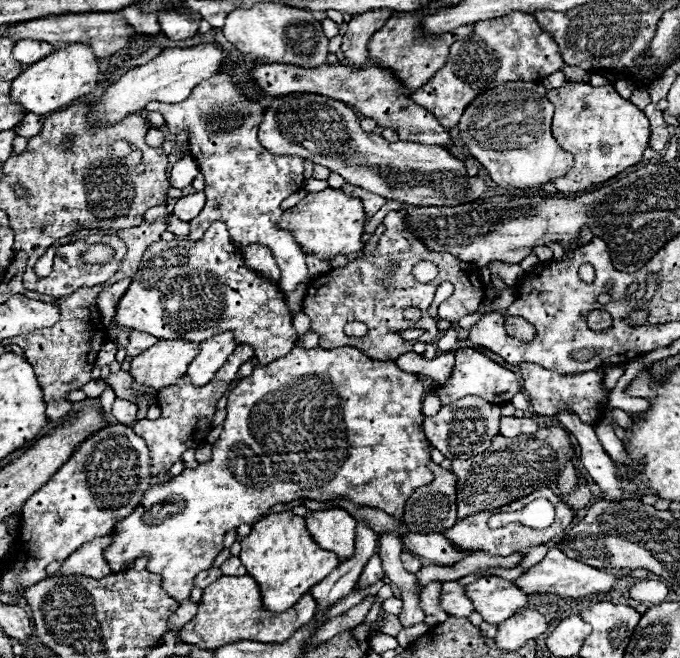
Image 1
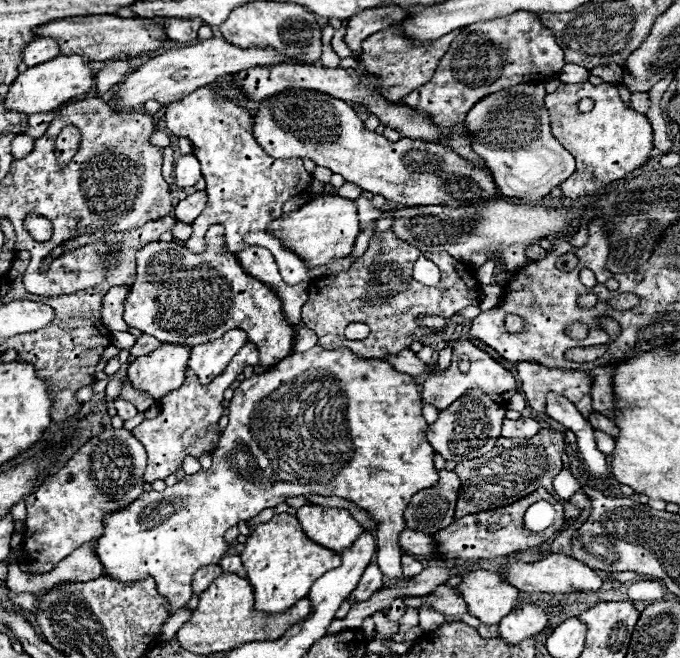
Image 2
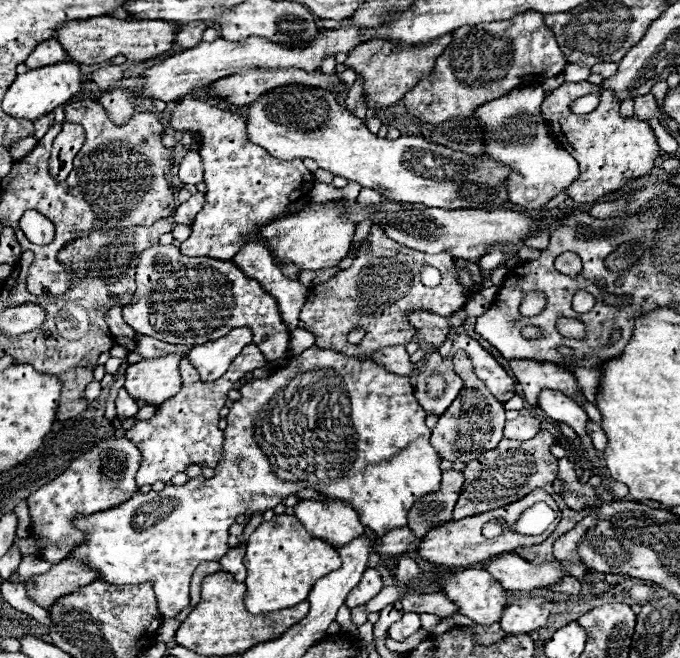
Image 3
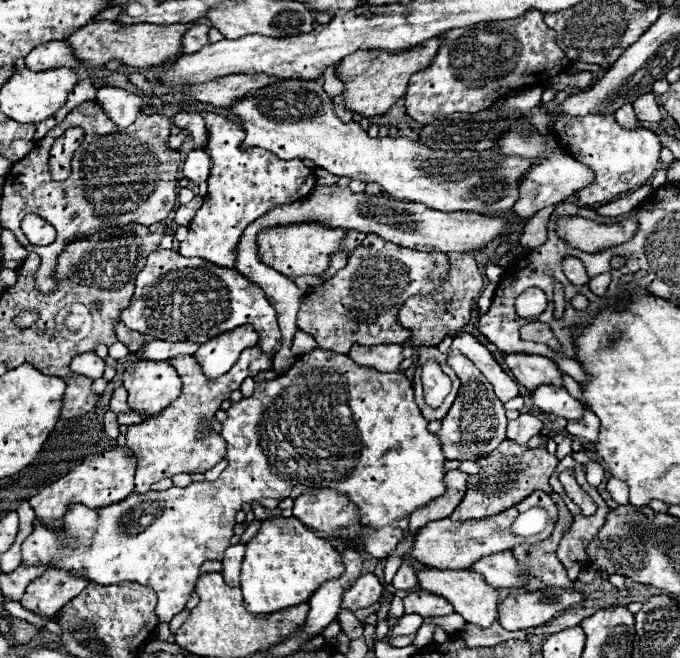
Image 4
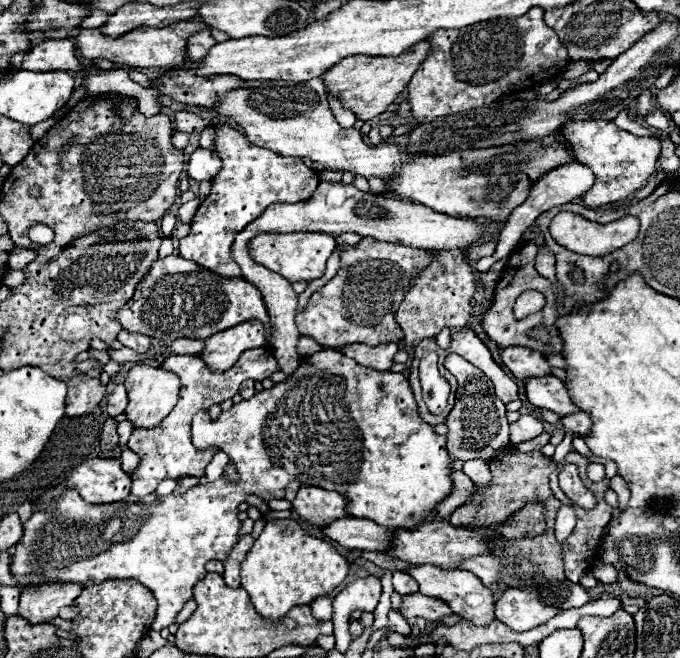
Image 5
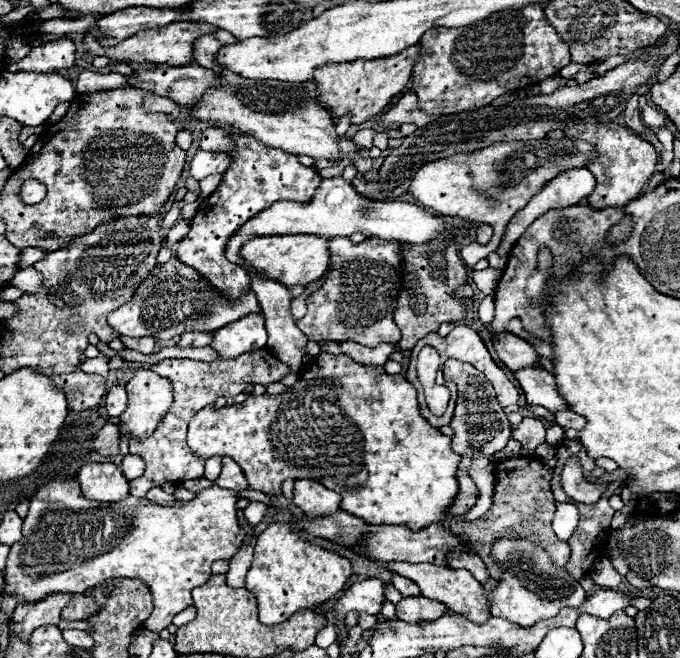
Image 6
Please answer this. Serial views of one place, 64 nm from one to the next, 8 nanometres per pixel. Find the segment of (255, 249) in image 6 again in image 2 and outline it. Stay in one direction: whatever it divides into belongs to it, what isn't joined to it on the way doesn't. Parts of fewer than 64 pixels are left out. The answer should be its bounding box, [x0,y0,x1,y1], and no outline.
[268,194,360,266]

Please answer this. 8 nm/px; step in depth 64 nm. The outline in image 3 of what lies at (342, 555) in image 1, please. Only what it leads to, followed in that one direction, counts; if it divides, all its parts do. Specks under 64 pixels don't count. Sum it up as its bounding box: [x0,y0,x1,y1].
[294,498,366,548]

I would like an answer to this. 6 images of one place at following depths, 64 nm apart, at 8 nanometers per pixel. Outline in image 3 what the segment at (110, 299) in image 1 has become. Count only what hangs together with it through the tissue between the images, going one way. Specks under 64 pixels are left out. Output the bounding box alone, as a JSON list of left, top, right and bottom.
[106,302,136,338]

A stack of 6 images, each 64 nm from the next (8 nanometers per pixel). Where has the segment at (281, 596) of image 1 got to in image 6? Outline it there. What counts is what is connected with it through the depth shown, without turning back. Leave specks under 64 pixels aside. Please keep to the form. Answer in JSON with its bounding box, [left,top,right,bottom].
[246,522,352,624]

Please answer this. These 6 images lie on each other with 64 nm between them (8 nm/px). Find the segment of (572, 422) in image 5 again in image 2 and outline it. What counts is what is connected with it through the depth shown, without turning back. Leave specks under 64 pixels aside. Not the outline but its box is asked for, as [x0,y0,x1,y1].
[594,430,616,456]

